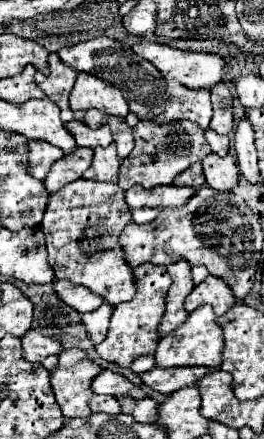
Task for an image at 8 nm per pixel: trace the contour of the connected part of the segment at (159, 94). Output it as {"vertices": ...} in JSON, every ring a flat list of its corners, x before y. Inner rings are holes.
{"vertices":[[95,39,93,41,85,41,73,47,65,47,59,53,59,59,73,67,75,71,83,71,89,75,95,75,115,87,121,89,125,101,129,103,131,113,135,113,139,119,151,119,155,123,167,123,167,121,177,121,177,119,189,119,197,125,201,125,203,129,209,127,211,121,211,101,209,101,209,91,201,89,201,91,193,91,193,89,185,89,183,85,179,85,177,81,171,81,171,85,161,79,159,71,147,63,145,59,139,59,131,47,119,45,119,47,111,47,105,51,97,49]]}

